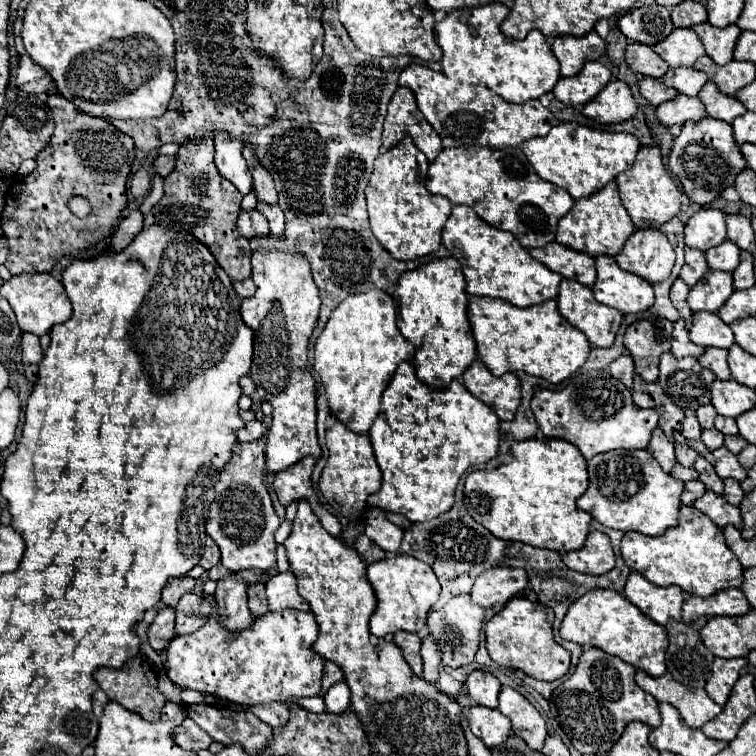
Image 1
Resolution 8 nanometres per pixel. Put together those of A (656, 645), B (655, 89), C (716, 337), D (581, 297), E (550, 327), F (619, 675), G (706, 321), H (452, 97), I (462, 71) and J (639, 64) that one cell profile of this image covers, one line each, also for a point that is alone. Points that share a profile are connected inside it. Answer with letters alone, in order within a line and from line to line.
A
B
C G
D
E
F
H
I
J

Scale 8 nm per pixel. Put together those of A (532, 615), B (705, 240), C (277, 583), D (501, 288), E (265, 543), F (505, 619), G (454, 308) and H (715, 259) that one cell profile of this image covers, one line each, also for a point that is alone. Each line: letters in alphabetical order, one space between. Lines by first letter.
A F
B
C
D
E
G
H

